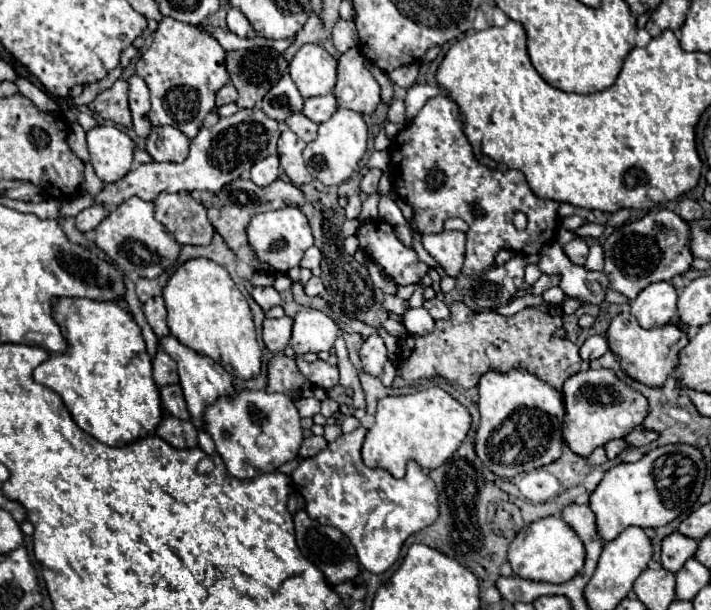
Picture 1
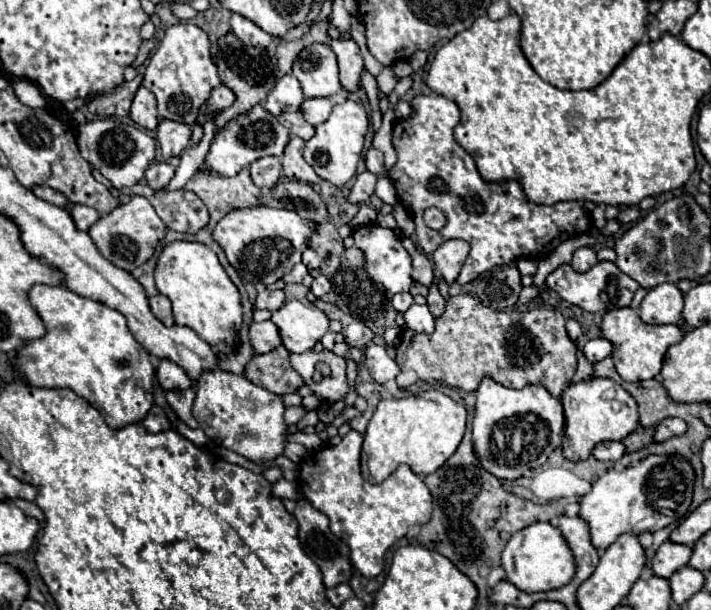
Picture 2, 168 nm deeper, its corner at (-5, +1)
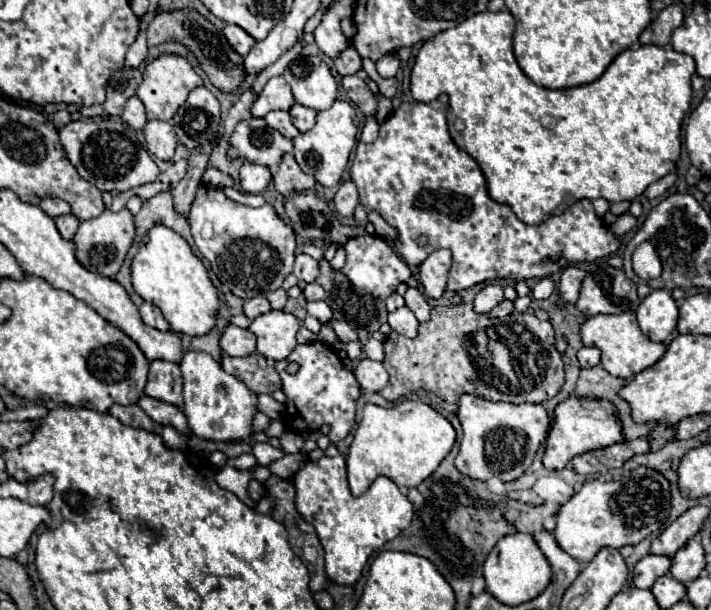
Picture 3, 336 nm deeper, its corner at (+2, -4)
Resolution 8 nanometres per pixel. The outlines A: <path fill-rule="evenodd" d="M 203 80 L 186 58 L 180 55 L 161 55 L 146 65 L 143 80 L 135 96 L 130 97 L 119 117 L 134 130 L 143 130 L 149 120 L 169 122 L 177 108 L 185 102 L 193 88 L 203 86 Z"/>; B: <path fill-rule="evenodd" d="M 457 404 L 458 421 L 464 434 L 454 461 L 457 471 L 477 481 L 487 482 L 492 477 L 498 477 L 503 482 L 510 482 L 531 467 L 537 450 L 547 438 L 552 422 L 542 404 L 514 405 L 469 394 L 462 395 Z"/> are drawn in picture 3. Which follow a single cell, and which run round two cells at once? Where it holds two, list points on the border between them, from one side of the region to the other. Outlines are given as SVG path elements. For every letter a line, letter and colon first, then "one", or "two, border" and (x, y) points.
A: two, border (135, 96), (143, 104), (148, 120)
B: one

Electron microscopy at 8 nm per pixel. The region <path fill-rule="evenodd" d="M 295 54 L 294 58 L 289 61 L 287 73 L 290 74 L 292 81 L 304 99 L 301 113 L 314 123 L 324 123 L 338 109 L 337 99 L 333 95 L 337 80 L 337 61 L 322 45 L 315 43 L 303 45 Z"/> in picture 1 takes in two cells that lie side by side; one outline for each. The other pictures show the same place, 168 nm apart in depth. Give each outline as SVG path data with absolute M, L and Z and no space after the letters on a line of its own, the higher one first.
M315 43L303 45L295 54L287 73L303 99L333 92L337 80L336 59Z
M331 92L327 95L305 99L301 113L306 115L310 121L320 124L330 119L336 109L338 109L338 102L333 92Z

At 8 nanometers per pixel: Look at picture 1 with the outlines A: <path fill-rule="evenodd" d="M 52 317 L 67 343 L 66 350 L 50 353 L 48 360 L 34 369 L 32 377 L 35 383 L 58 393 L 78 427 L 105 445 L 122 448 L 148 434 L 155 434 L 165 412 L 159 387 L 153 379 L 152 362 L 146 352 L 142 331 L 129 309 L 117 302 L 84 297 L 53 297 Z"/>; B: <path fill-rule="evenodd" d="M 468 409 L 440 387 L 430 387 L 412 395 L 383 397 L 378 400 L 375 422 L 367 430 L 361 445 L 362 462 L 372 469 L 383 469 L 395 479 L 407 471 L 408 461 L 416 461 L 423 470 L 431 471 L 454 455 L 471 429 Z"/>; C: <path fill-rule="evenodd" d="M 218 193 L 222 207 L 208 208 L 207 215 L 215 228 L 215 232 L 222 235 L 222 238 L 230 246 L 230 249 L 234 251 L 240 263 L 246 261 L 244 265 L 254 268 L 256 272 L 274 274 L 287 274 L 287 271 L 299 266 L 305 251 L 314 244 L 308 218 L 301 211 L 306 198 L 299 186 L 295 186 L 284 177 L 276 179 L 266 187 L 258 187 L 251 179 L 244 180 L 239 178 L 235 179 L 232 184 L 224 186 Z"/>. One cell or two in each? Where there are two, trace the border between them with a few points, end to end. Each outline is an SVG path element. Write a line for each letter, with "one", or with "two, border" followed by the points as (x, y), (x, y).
A: one
B: one
C: two, border (300, 208), (283, 206), (258, 212), (245, 227), (249, 248), (272, 272)

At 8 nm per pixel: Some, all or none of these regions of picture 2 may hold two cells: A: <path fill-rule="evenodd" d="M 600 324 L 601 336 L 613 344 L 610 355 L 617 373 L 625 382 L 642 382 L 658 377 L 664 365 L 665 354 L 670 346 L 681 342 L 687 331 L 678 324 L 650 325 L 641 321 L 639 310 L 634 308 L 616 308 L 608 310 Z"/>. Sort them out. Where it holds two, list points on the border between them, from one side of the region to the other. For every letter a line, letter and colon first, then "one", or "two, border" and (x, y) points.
A: one

